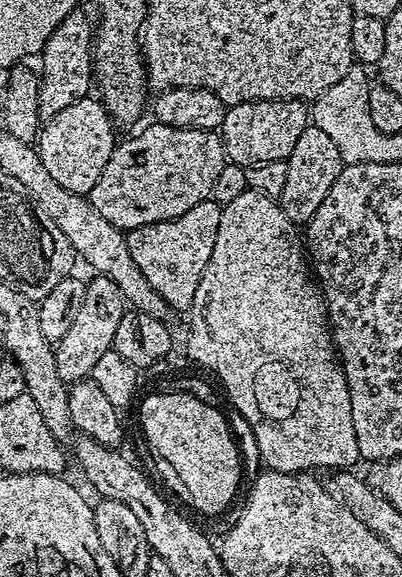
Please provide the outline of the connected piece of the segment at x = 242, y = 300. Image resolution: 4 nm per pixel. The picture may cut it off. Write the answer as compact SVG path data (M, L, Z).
M247 190L247 191L246 191L246 192L244 192L244 193L243 193L243 194L239 194L239 198L235 198L235 199L234 199L234 200L233 200L233 201L231 201L231 202L227 202L227 203L226 203L226 204L224 204L224 206L223 206L223 207L222 207L222 209L221 209L221 217L220 217L220 218L219 218L219 234L215 234L215 250L211 250L211 262L207 262L207 270L203 270L203 278L199 278L199 290L195 290L195 302L194 302L194 303L193 303L193 307L192 307L192 309L191 309L191 315L193 315L193 317L191 317L191 318L190 318L190 320L189 320L189 348L188 348L188 347L187 347L187 355L188 355L188 359L189 359L189 360L190 360L190 361L192 361L192 363L193 363L193 364L195 364L195 363L197 363L197 364L198 364L198 366L199 366L199 367L201 367L201 368L206 368L206 370L207 370L207 371L209 371L209 372L214 372L214 374L215 374L215 375L217 375L217 376L218 376L218 378L219 378L219 379L221 379L221 384L222 384L222 385L221 385L221 384L220 384L220 387L221 387L221 388L222 388L222 389L223 389L223 392L224 392L224 395L225 395L225 396L226 396L226 397L227 397L227 400L230 400L230 402L231 402L231 403L233 403L233 404L234 404L234 406L235 406L235 407L237 407L237 412L238 412L238 414L239 414L239 415L241 415L241 416L242 416L242 418L243 418L243 419L245 419L245 420L246 420L246 422L247 422L247 423L249 423L249 428L250 428L250 430L251 430L251 431L253 431L253 440L254 440L254 442L255 442L255 443L257 443L257 452L258 452L258 454L259 454L259 455L261 455L261 460L262 460L262 462L263 462L263 463L265 463L265 464L262 464L262 465L264 465L264 467L265 467L265 468L266 468L266 469L268 469L268 471L271 471L271 472L299 472L299 473L302 473L302 474L305 474L305 473L308 473L308 472L309 472L309 471L310 471L310 470L317 470L317 469L313 469L313 468L333 468L333 469L332 469L332 470L349 470L349 469L352 469L352 468L353 468L353 467L354 467L354 466L353 466L353 465L352 465L352 464L353 464L353 463L355 463L355 462L356 462L356 463L358 463L358 461L360 461L360 460L361 460L361 455L360 455L360 454L359 454L359 442L355 442L355 422L351 422L351 394L350 394L350 393L349 393L349 391L348 391L348 390L347 390L347 378L346 378L346 377L345 377L345 371L344 371L344 370L342 370L342 368L341 368L341 362L340 362L340 359L339 359L339 357L338 357L338 355L337 355L337 349L336 349L336 347L335 347L335 345L334 345L334 343L333 343L333 330L332 330L332 328L330 328L330 326L329 326L329 311L328 311L328 310L327 310L327 306L326 306L326 305L325 305L325 296L324 296L324 295L323 295L323 294L322 294L322 293L321 293L321 290L320 290L320 287L318 287L318 285L317 285L317 284L316 284L316 283L315 283L315 280L314 280L314 277L313 277L313 276L312 276L312 275L311 275L311 264L310 264L310 261L309 261L309 260L308 260L308 259L307 259L307 252L306 252L306 249L305 249L305 248L304 248L304 247L303 247L303 236L302 236L302 233L301 233L301 232L300 232L300 231L299 231L299 228L298 228L298 225L295 225L295 224L293 224L293 223L291 223L291 222L290 222L290 220L289 220L289 219L288 219L288 218L287 218L287 214L283 214L283 210L282 210L282 209L281 209L281 205L280 205L280 203L278 203L278 201L277 201L277 200L276 200L276 199L274 199L274 197L271 197L271 196L268 196L268 195L267 195L267 194L263 194L263 193L262 193L262 192L254 192L254 191L252 191L252 190Z

